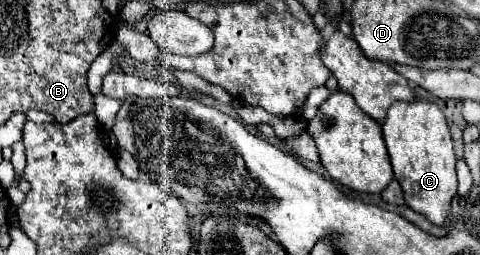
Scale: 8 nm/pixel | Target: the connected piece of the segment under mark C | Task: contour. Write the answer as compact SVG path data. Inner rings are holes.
M397 101L389 107L387 119L381 123L383 139L391 155L395 179L399 181L405 205L425 215L433 225L443 225L451 213L451 201L457 195L455 153L443 111L427 101Z

